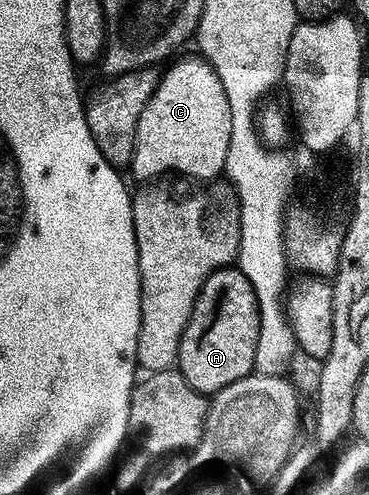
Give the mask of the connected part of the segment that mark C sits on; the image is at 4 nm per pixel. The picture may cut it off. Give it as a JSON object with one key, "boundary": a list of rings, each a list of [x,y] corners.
{"boundary":[[[177,56],[167,66],[169,69],[159,74],[156,90],[153,91],[152,97],[138,119],[134,155],[130,166],[130,173],[136,177],[156,177],[159,173],[168,173],[173,169],[176,173],[189,173],[190,176],[204,181],[203,183],[208,183],[225,172],[224,160],[228,158],[230,151],[232,130],[230,103],[226,99],[222,79],[218,79],[212,64],[204,60],[203,56],[195,56]]]}

